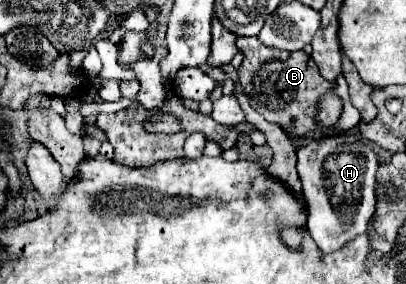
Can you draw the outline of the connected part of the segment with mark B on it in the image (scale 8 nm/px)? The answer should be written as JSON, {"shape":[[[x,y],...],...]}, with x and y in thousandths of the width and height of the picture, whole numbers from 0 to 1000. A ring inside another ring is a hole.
{"shape":[[[601,134],[601,148],[586,162],[586,183],[601,190],[586,239],[586,296],[596,303],[596,324],[611,338],[611,359],[631,394],[640,394],[660,430],[709,451],[729,479],[754,479],[764,465],[793,458],[773,437],[783,352],[798,324],[813,324],[818,310],[828,317],[828,303],[793,275],[783,232],[749,176],[704,183],[650,169],[635,134]],[[660,225],[675,225],[675,239],[655,239]]]}

